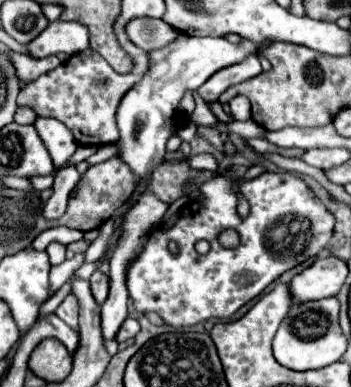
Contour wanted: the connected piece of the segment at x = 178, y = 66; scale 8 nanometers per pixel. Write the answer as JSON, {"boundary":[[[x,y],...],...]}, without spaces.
{"boundary":[[[180,35],[176,41],[166,45],[164,49],[150,53],[150,69],[140,83],[136,83],[120,101],[116,121],[120,129],[120,157],[130,165],[130,169],[138,177],[138,185],[150,177],[150,173],[162,163],[166,141],[172,135],[172,117],[180,105],[182,95],[188,91],[196,91],[204,81],[208,81],[222,67],[230,67],[240,63],[248,55],[256,55],[262,47],[268,47],[272,41],[252,43],[242,39],[238,45],[228,43],[220,37],[188,37]]]}

